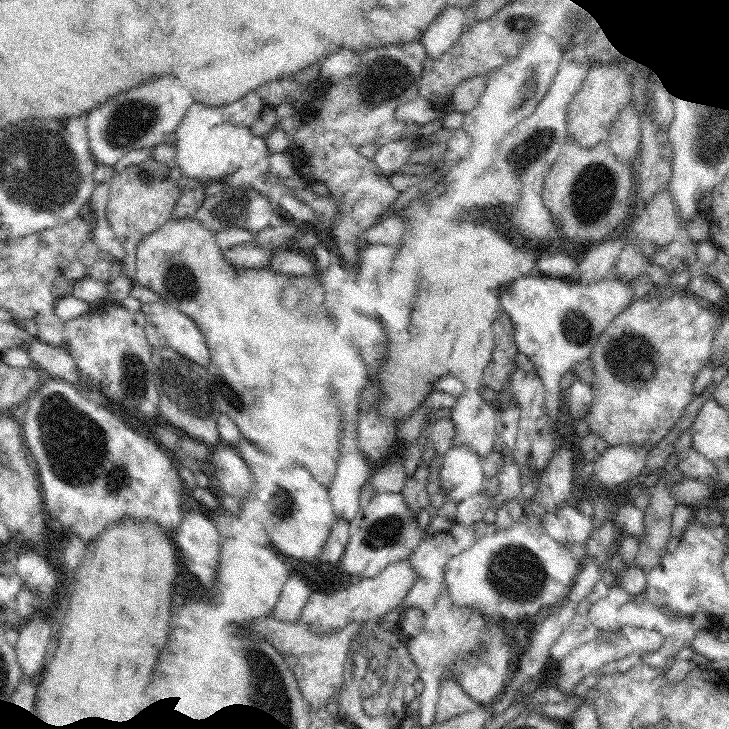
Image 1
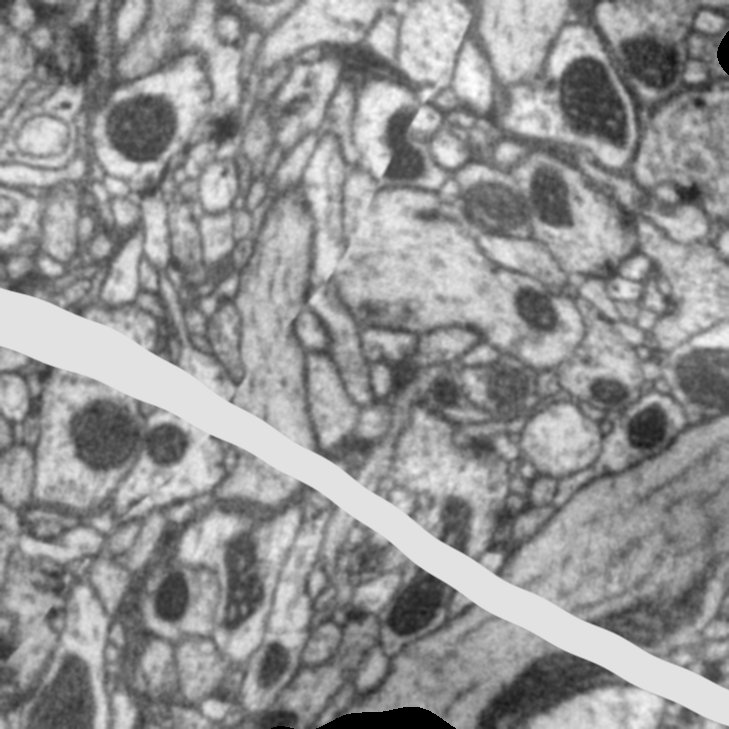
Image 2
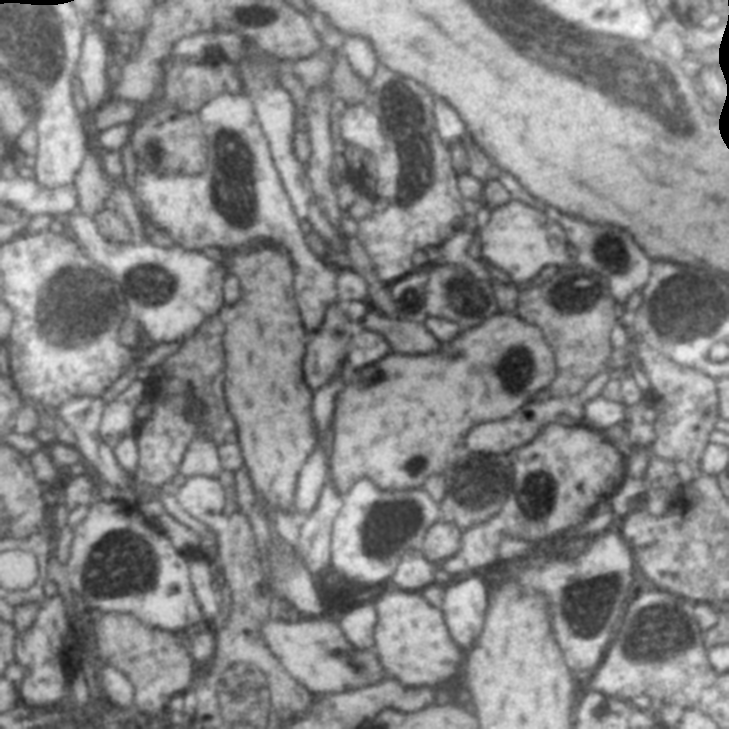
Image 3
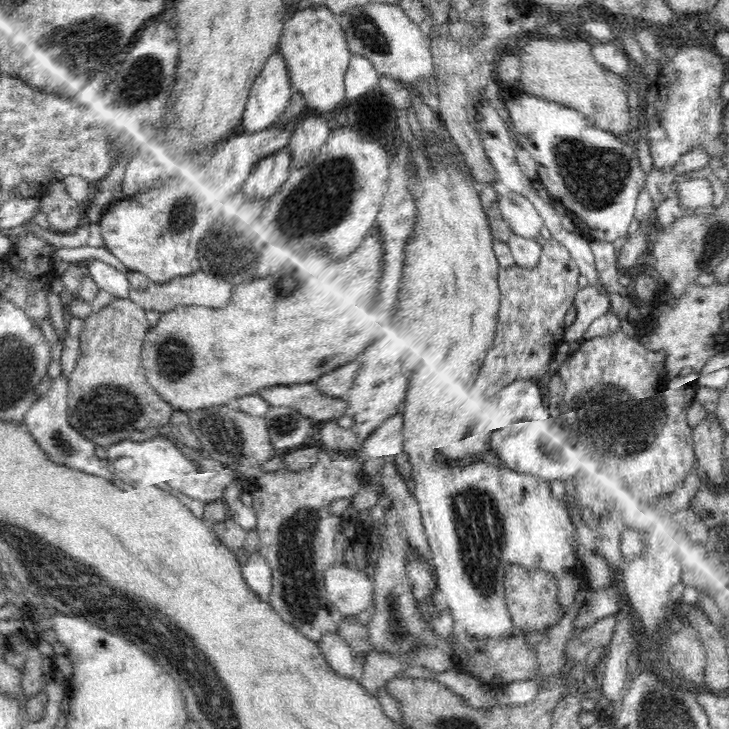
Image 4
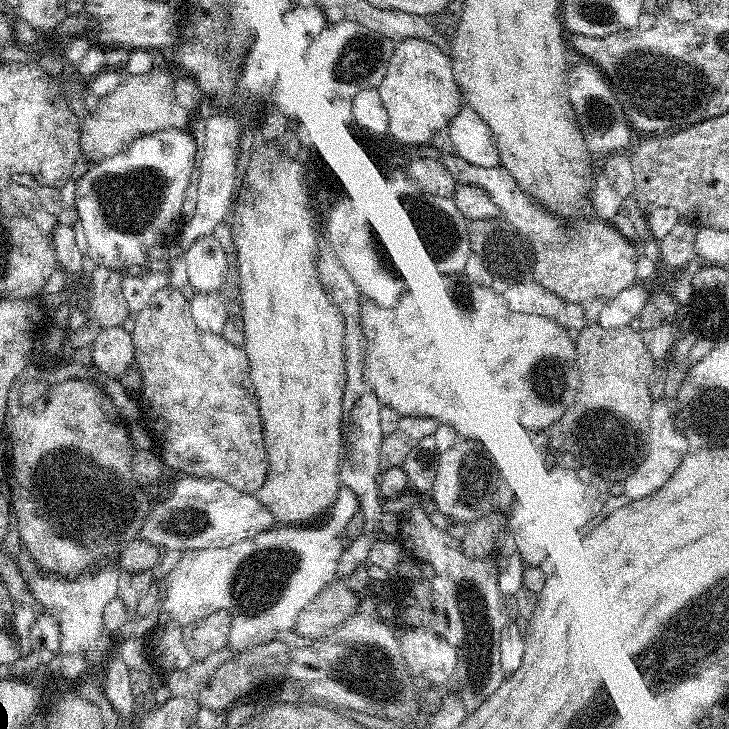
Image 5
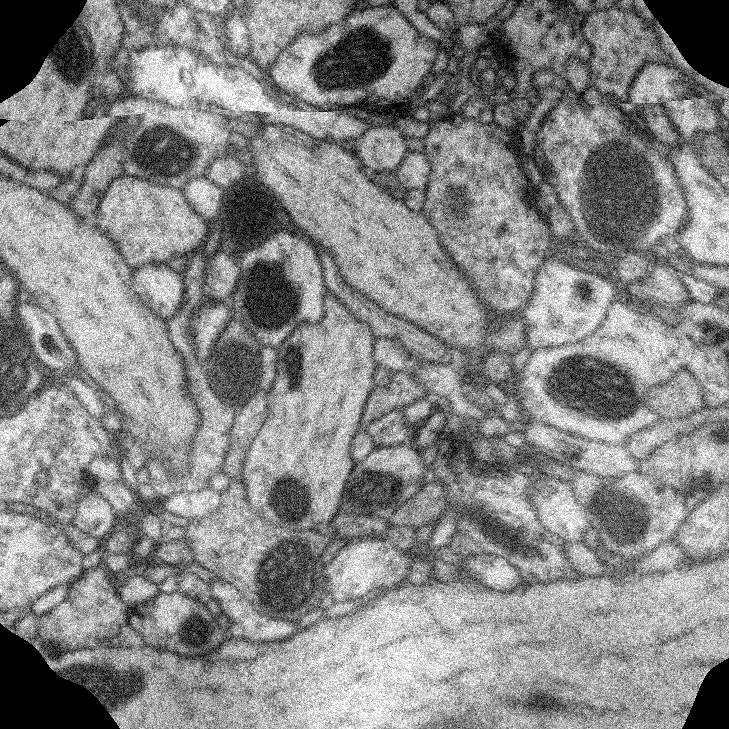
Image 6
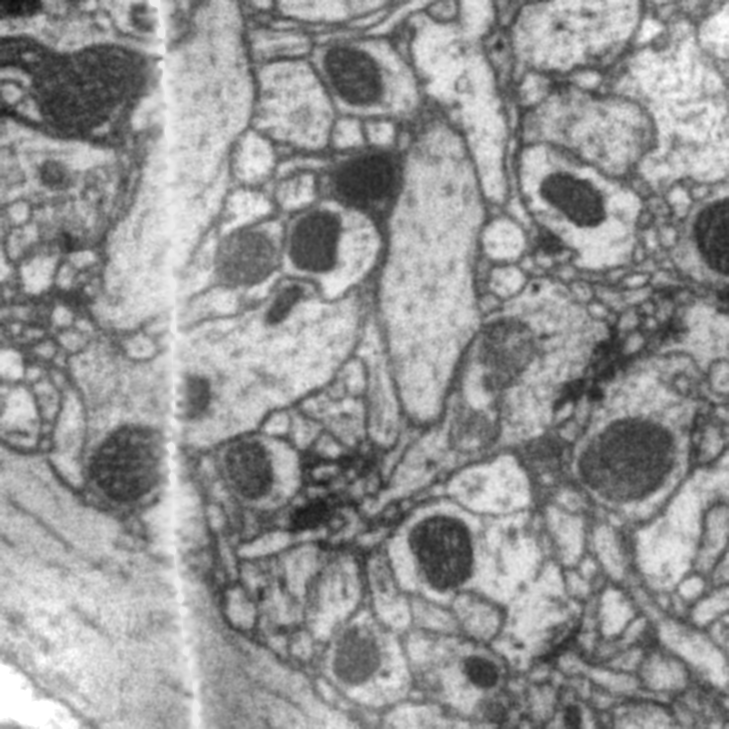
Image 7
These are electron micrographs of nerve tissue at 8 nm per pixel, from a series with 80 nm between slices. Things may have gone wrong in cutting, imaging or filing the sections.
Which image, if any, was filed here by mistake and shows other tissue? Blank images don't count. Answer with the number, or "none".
none

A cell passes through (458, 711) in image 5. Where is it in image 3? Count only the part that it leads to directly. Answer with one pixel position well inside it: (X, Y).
(359, 51)

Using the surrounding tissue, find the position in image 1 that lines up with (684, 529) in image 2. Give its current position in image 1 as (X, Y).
(115, 20)

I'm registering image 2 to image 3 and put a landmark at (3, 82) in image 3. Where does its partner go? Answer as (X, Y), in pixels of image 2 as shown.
(34, 683)

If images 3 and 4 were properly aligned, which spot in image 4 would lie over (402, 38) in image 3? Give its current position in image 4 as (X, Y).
(290, 668)

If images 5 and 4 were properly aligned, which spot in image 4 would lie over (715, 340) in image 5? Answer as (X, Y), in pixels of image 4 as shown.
(16, 299)

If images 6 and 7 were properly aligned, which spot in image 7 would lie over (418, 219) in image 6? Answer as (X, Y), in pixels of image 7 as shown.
(474, 318)

